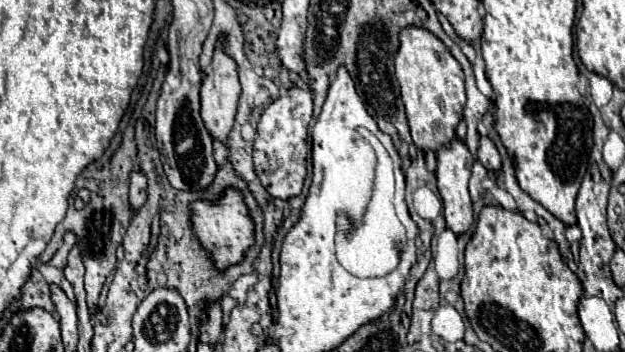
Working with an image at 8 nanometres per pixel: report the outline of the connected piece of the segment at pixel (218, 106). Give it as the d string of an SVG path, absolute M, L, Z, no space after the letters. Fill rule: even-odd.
M221 45L215 51L213 63L211 63L211 71L203 77L203 85L201 85L201 119L205 123L207 133L211 135L211 139L217 141L225 141L231 127L233 127L233 119L235 119L235 111L237 111L237 103L239 103L239 95L241 95L241 85L237 79L237 67L235 61L229 59L227 55L223 55Z

